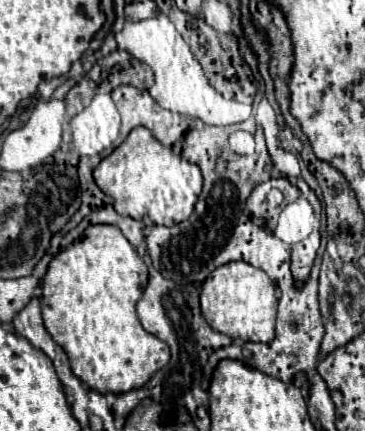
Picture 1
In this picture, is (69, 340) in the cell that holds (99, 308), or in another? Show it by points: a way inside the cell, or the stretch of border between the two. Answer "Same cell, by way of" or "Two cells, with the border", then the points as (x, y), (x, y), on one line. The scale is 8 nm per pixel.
Same cell, by way of (81, 313), (69, 329)

